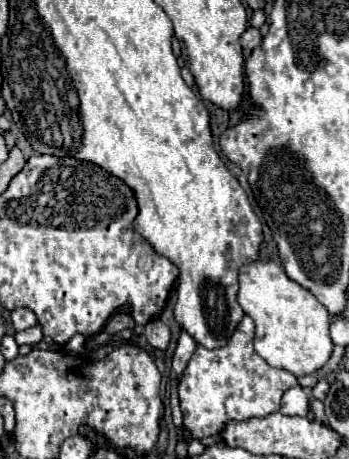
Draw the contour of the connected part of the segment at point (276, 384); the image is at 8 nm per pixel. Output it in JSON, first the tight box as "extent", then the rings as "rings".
{"extent":[178,315,298,437],"rings":[[[244,315],[224,347],[196,347],[178,385],[184,425],[190,429],[192,437],[208,437],[208,429],[216,429],[216,433],[220,433],[230,421],[248,421],[250,417],[266,417],[276,413],[280,411],[282,393],[298,385],[298,379],[292,373],[270,367],[254,351],[252,339],[254,321]]]}

